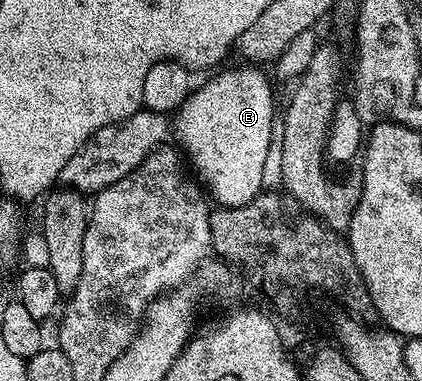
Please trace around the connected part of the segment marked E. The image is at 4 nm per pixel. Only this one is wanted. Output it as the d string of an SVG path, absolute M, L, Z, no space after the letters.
M242 66L246 68L226 68L223 67L221 70L223 72L215 71L207 84L202 84L191 91L190 97L185 100L181 108L177 112L173 113L172 116L172 136L173 139L178 139L177 143L180 145L181 151L185 153L188 157L190 155L189 163L192 165L194 163L193 171L196 173L197 179L201 181L204 185L205 191L208 193L209 199L213 201L215 205L224 207L224 208L235 208L236 206L244 206L248 202L252 202L252 198L256 198L259 192L263 191L261 184L261 174L264 169L264 162L267 161L267 155L272 147L272 141L270 139L275 139L276 136L276 120L274 124L274 92L270 89L270 80L265 76L263 69L258 66Z

